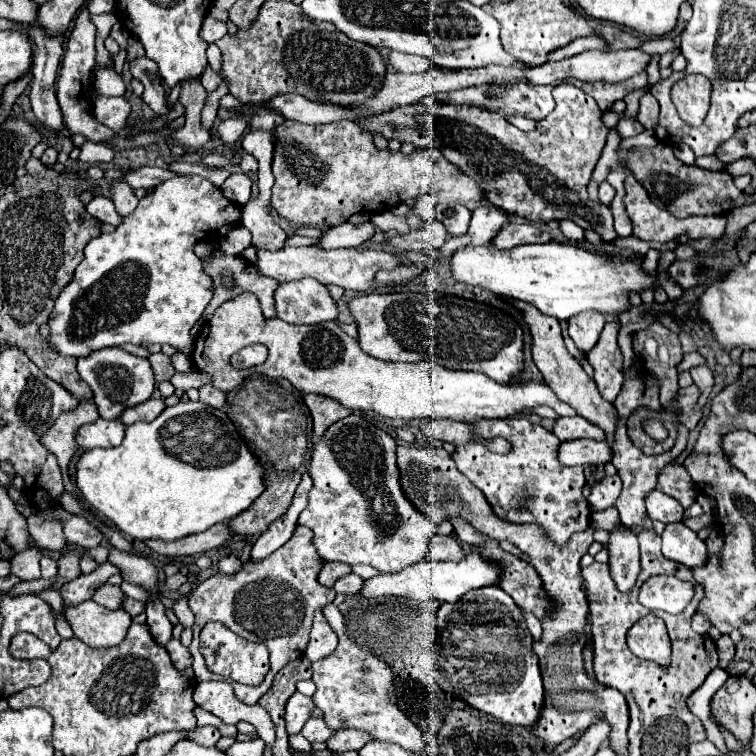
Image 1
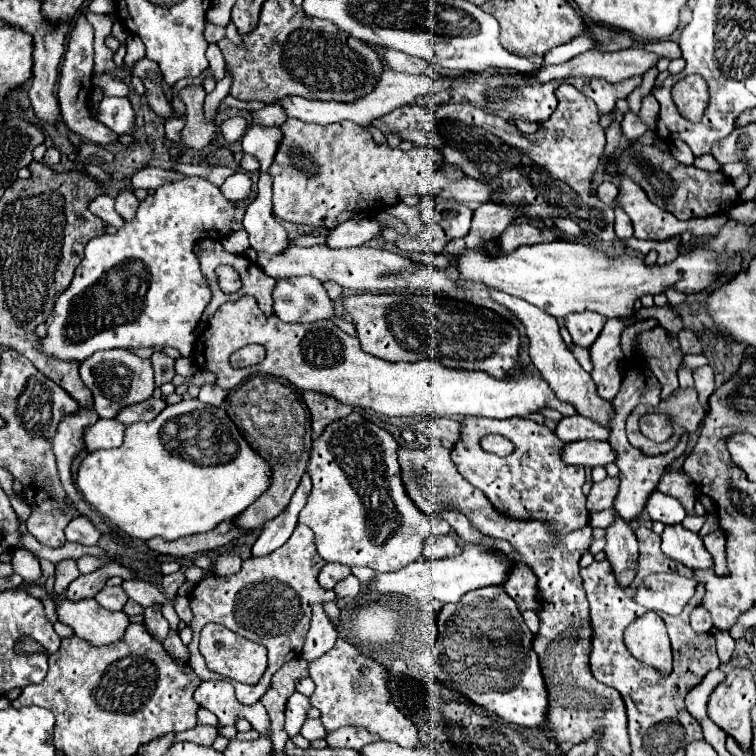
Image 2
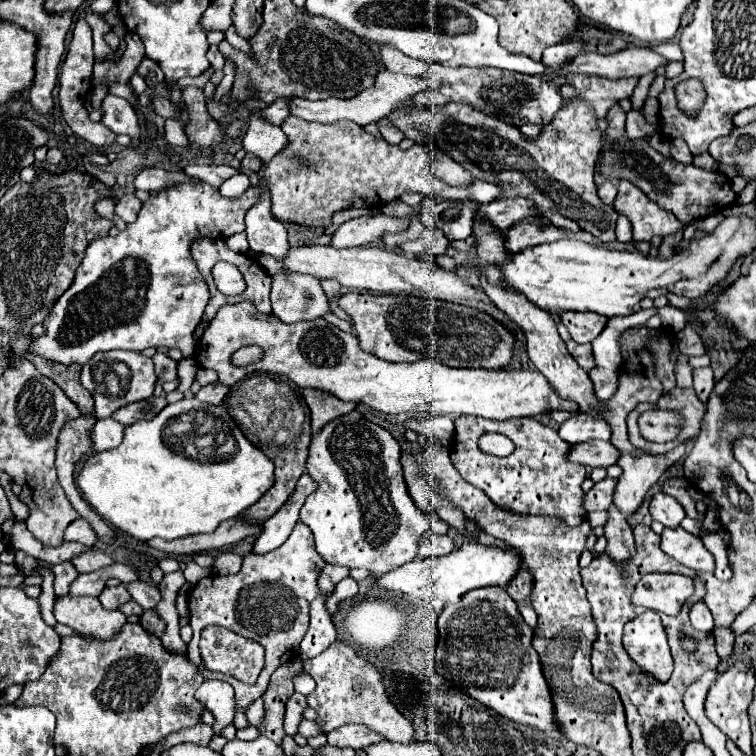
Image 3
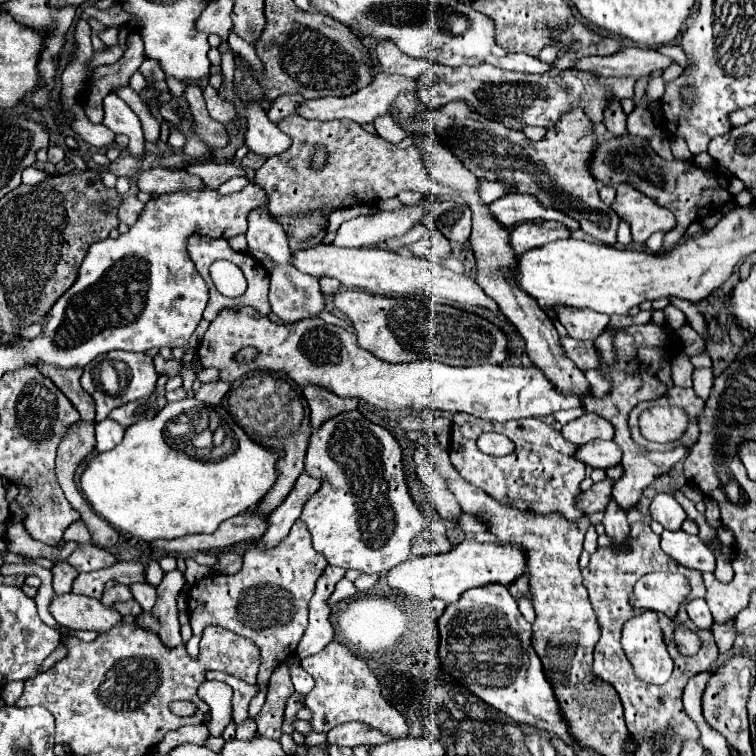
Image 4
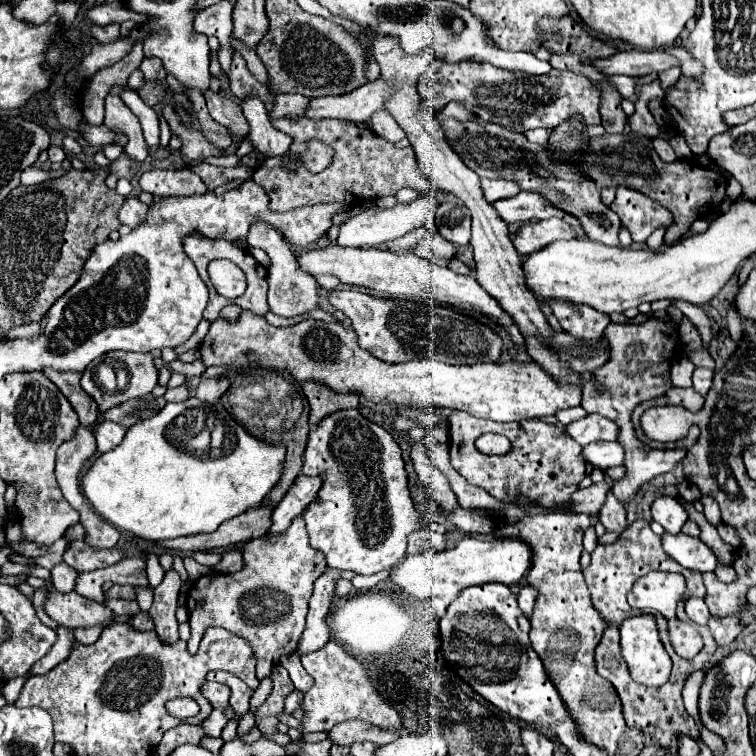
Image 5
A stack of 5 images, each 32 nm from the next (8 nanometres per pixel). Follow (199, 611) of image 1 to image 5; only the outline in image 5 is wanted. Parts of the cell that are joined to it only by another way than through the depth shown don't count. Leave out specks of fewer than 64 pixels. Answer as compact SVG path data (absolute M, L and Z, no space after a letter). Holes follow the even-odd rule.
M302 516L292 522L288 532L280 536L276 544L264 544L264 536L250 540L244 546L244 568L240 572L210 572L192 584L186 602L192 630L188 652L196 654L208 626L222 626L252 644L258 658L258 680L268 678L282 656L296 652L298 640L306 628L308 600L312 596L314 582L324 568L324 554L310 546L310 536ZM210 672L206 678L230 686L230 690L232 690L230 706L234 708L236 722L240 722L240 720L246 716L246 712L248 712L248 702L250 702L250 698L252 698L254 690L250 690L250 688L248 688L240 678L236 678L234 674L226 674L226 672Z

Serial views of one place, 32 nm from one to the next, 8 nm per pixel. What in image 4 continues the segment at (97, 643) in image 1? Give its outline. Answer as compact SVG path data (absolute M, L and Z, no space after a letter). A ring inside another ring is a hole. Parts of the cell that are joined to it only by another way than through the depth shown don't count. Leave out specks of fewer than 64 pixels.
M72 592L54 596L50 612L60 626L68 626L72 630L94 630L98 634L106 634L122 622L122 614L104 608L100 600L76 596Z

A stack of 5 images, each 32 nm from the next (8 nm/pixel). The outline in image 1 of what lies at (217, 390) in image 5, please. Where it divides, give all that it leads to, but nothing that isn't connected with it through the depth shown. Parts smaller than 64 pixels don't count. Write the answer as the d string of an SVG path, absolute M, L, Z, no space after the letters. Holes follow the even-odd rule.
M210 384L200 388L200 402L206 406L214 406L214 408L222 408L226 402L226 394L224 392L216 392L216 388L212 388Z

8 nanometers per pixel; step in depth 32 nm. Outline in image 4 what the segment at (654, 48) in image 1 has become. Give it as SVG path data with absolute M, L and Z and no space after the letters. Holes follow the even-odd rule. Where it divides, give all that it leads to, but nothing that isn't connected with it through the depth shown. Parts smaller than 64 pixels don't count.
M664 44L664 46L658 46L656 48L660 54L664 54L664 56L670 56L672 60L676 60L682 68L686 68L686 56L684 56L684 52L682 52L682 48L678 46L678 44Z

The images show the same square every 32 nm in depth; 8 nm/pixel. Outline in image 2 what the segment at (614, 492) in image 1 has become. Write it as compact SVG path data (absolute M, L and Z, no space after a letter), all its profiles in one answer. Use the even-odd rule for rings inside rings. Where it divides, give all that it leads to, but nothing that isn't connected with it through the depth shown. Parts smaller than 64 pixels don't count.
M604 478L602 482L592 484L592 490L588 494L588 510L590 512L598 512L598 510L606 510L612 508L614 498L618 496L620 490L620 480L616 478Z

